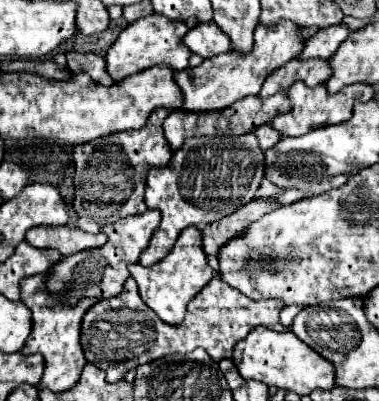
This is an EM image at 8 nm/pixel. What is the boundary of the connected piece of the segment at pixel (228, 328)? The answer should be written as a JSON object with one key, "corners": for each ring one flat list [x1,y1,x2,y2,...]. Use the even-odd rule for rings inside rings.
{"corners":[[128,277,124,291,120,295,102,299,86,311,80,329,80,341,86,361,98,365,98,369,106,371,106,379,110,383,116,383,124,379,124,375,130,369,138,367,140,363,148,363,158,357,174,353,190,353,196,347,202,347,214,361,230,359,236,341,246,337,254,327,264,325,274,331,286,331,288,327,282,327,278,319,280,309,282,309,280,301,248,299,246,295,238,293,238,289,232,289,230,285,220,281,220,277,214,277,202,289,202,293,198,293,190,301,184,323,172,327,166,325,148,305,144,305,144,301,138,295,136,281],[130,307,136,307,136,311,132,311]]}

